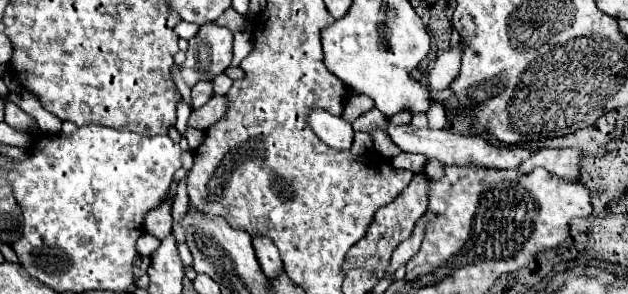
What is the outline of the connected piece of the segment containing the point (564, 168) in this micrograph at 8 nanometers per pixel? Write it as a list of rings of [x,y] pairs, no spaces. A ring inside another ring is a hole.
[[[539,149],[537,153],[533,153],[529,159],[525,159],[517,171],[521,175],[527,175],[529,171],[543,167],[549,173],[557,175],[557,177],[571,177],[577,179],[579,175],[579,157],[581,151],[579,149]]]

